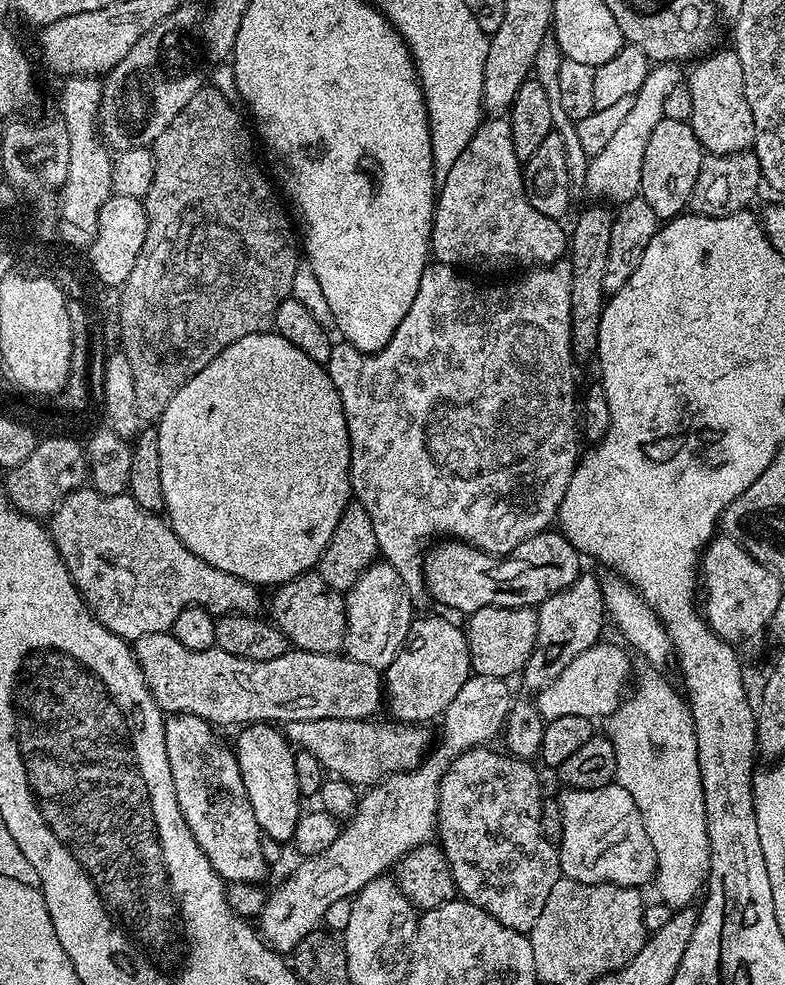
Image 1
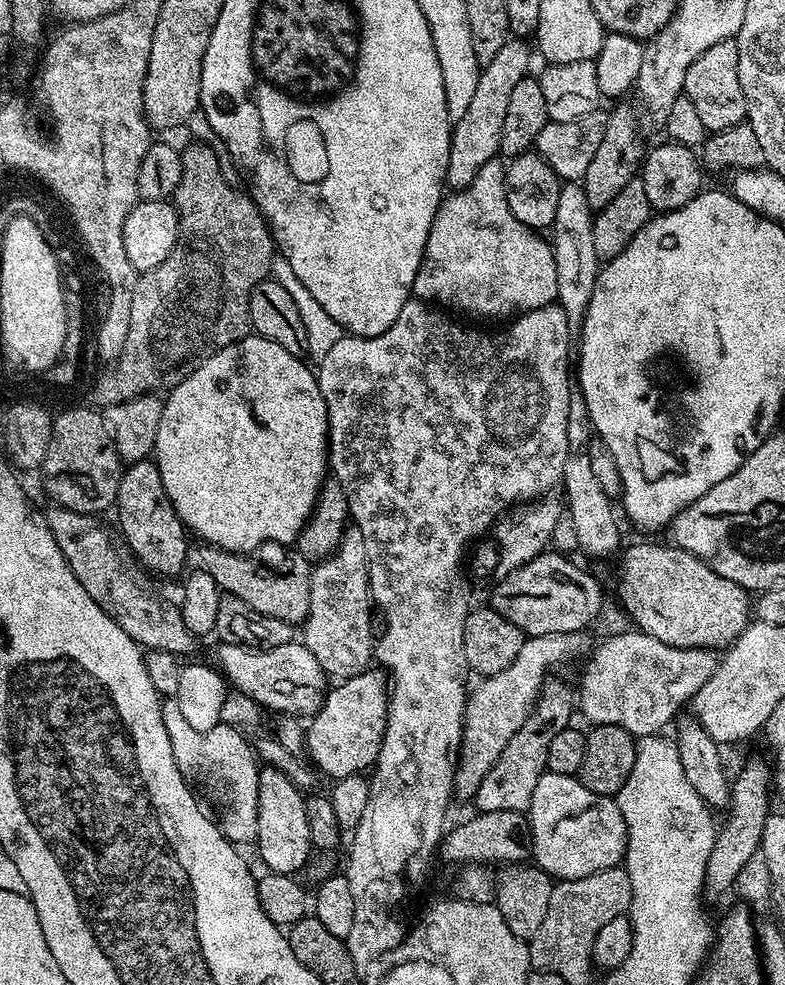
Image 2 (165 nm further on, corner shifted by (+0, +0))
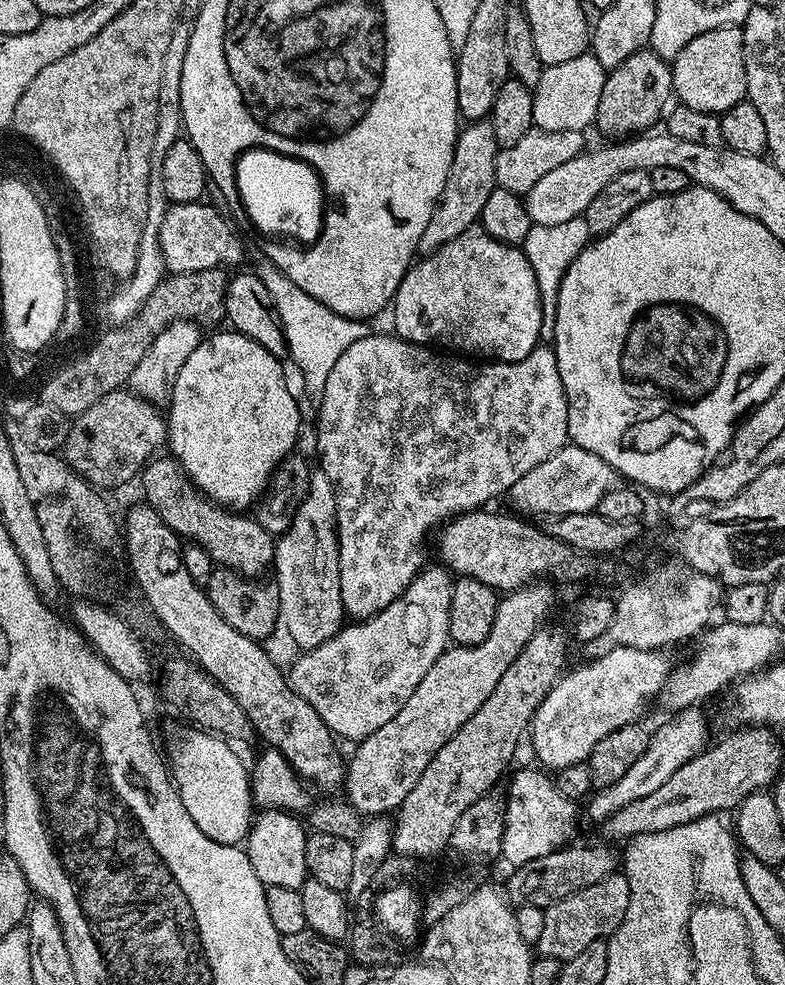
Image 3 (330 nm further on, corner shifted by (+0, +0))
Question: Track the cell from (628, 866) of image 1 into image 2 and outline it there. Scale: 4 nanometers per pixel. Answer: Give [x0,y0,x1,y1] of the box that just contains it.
[526,770,628,881]

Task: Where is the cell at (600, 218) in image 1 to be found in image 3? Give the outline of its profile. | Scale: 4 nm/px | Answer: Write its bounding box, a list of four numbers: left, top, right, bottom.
[595,47,673,133]

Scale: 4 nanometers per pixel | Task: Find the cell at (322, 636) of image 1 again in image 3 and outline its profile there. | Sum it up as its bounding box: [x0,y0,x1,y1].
[138,458,276,578]

